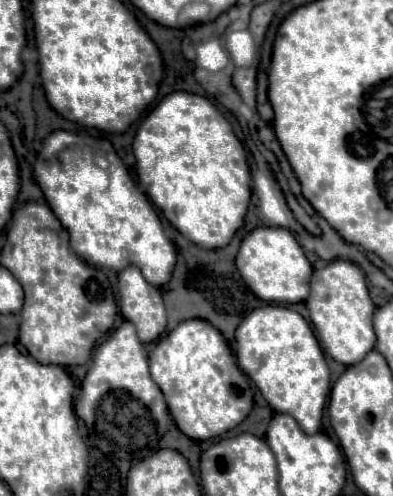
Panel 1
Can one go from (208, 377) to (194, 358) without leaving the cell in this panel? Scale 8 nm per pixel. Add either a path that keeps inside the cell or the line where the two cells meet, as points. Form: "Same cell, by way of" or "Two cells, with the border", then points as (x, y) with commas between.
Same cell, by way of (197, 372)

